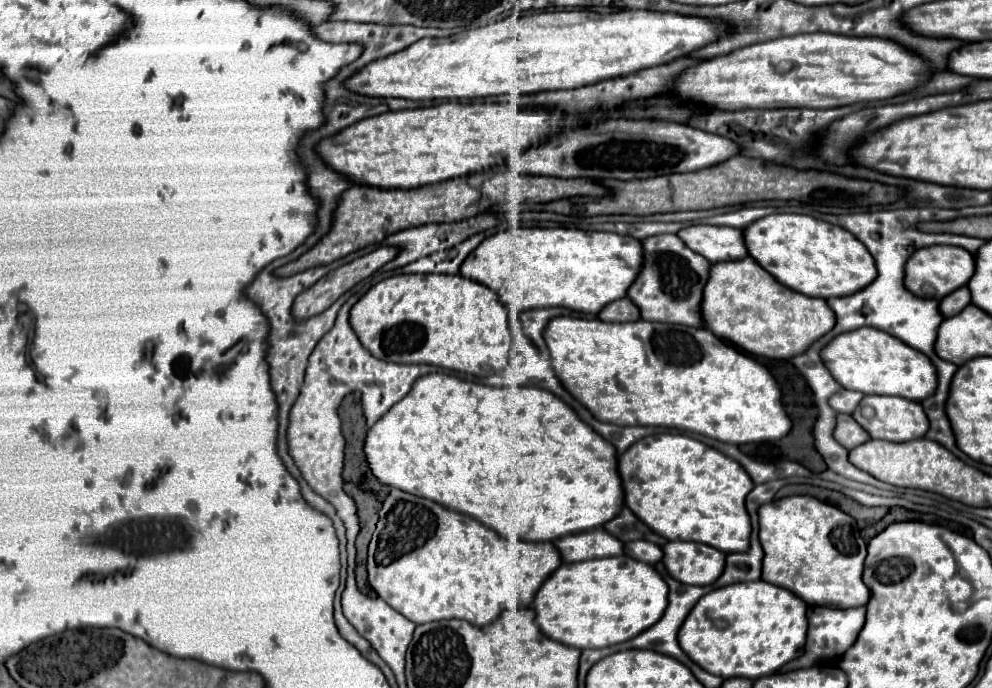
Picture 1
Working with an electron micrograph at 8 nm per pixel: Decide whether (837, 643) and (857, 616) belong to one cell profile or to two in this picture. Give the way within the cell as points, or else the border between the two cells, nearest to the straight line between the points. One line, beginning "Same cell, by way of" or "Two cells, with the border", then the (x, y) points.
Same cell, by way of (840, 647)

